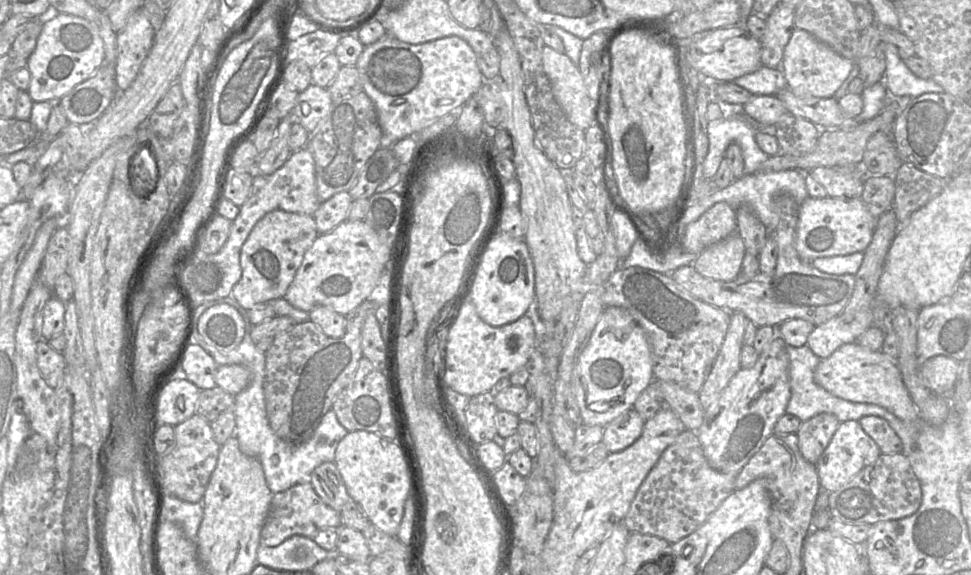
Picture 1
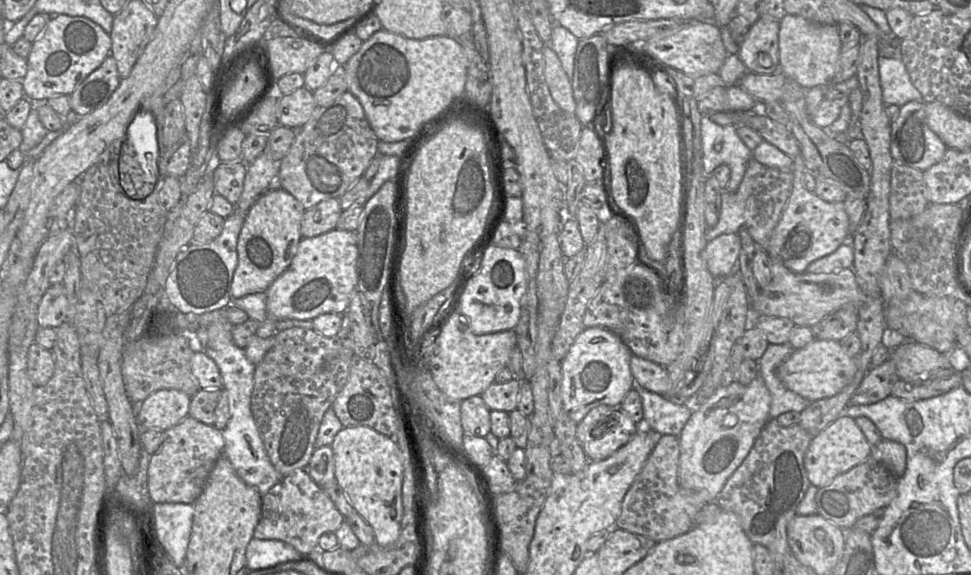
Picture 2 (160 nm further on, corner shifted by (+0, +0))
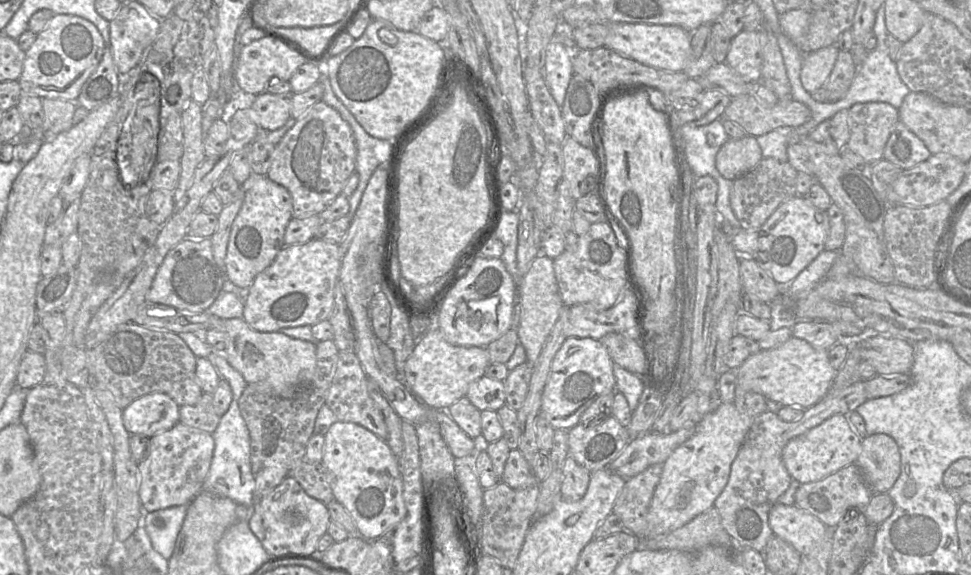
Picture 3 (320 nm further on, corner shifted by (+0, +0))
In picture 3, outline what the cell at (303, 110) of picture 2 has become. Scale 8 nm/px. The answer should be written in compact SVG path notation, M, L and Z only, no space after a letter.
M264 91L254 98L249 117L259 127L273 131L282 127L291 117L290 109L290 95L271 94Z

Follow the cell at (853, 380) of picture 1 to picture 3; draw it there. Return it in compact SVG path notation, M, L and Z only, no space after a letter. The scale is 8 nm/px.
M794 336L775 348L761 349L749 356L735 372L738 384L743 389L759 393L765 399L774 400L783 406L801 405L805 409L817 403L827 394L837 373L830 364L827 350L816 349L804 339Z

